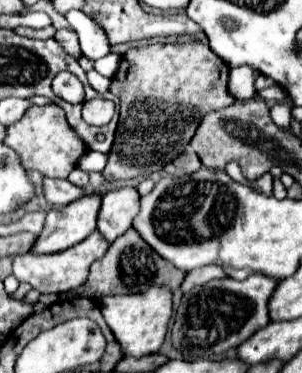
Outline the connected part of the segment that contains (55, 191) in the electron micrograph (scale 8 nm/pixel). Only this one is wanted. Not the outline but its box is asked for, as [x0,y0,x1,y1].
[43,179,89,205]

